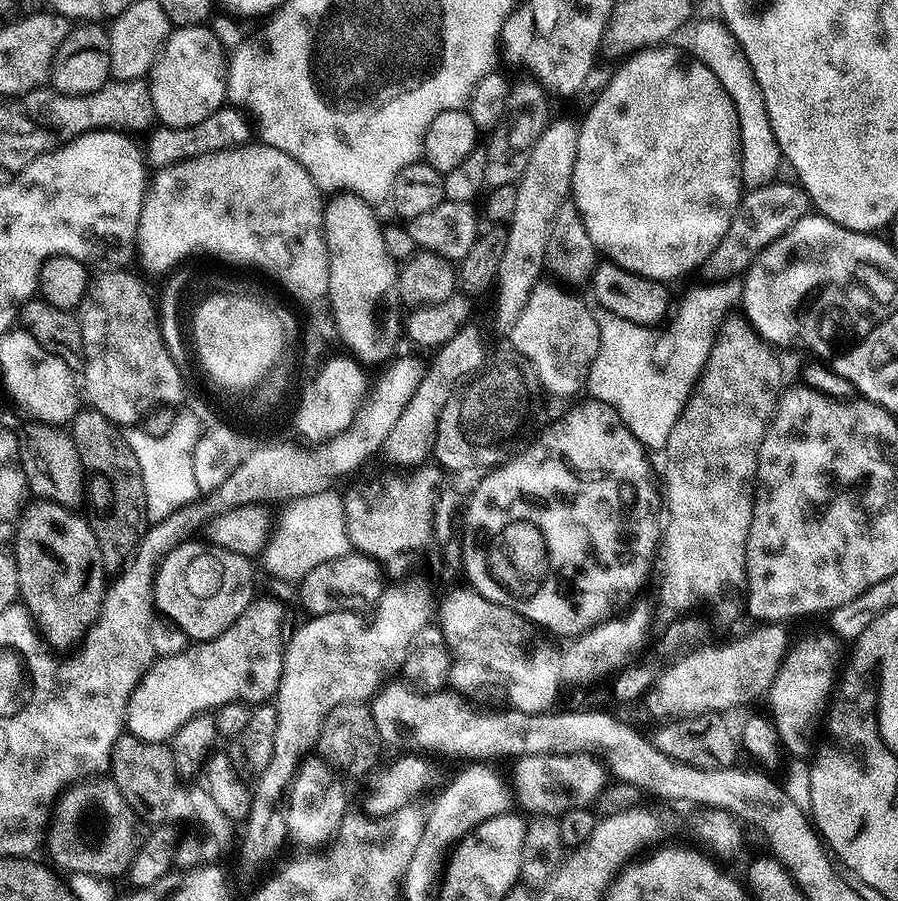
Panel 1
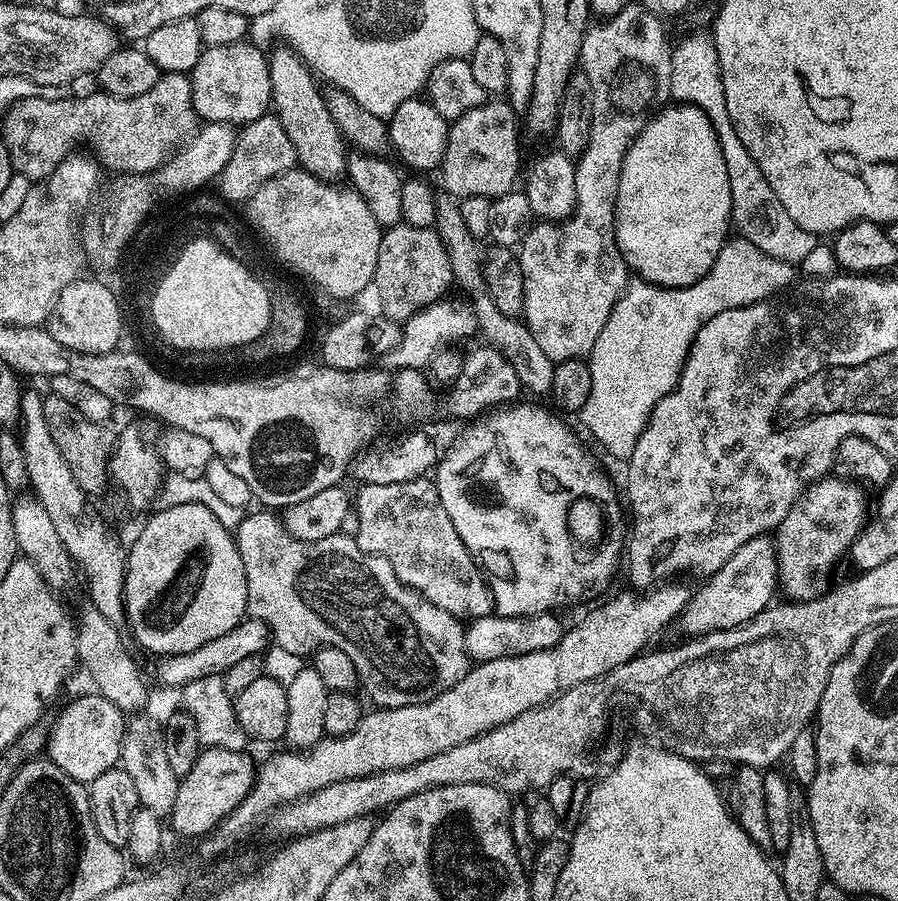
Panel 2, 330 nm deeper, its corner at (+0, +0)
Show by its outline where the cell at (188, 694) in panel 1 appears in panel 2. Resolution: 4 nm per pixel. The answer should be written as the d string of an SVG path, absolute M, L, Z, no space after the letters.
M102 694L80 696L69 702L46 736L46 756L58 770L70 774L79 784L89 785L98 774L120 762L126 713Z

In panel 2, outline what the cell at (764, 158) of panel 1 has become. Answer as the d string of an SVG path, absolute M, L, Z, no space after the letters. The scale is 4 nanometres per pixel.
M711 35L688 36L680 45L671 49L672 65L668 75L668 88L672 92L672 100L681 104L692 105L710 120L718 142L722 146L722 158L726 158L726 170L730 174L730 198L732 199L731 227L736 228L743 239L754 242L758 250L762 250L770 258L778 258L782 262L796 266L816 248L817 237L811 232L802 230L790 214L778 202L774 190L766 182L762 170L750 158L746 146L738 138L734 126L730 122L730 114L726 114L726 94L722 90L722 74L718 66L716 43Z

